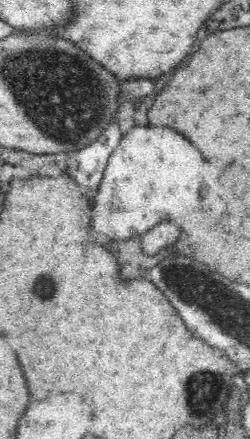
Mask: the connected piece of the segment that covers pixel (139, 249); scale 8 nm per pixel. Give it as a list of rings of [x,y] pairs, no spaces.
[[[133,234],[126,240],[102,239],[101,241],[117,259],[116,265],[123,281],[139,279],[149,269],[153,269],[163,261],[163,259],[145,254],[142,246],[142,236],[139,236],[139,234]]]

